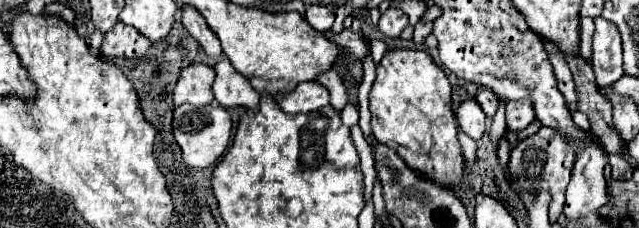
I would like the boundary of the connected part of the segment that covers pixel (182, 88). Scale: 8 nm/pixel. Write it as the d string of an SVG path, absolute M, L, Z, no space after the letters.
M191 63L185 67L179 75L179 81L175 85L175 105L209 105L213 101L211 95L211 83L215 81L215 71L209 65L203 63Z

